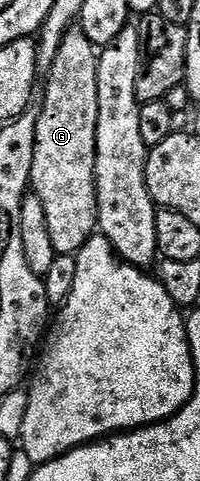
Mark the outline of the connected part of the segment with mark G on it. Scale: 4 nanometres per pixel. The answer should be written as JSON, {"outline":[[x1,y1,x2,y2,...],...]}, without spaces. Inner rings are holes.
{"outline":[[81,26,69,27,66,31,66,38,54,66,48,72,50,81,46,85,46,96,40,102,38,120,36,121,36,149,32,157,32,169,30,170,30,187,36,197,40,197,40,205,44,205,44,217,48,221,48,237,52,237,52,245,59,255,77,256,79,249,88,242,96,233,98,225,98,185,96,183,96,125,100,113,100,97,98,96,98,55,92,41,83,33]]}

